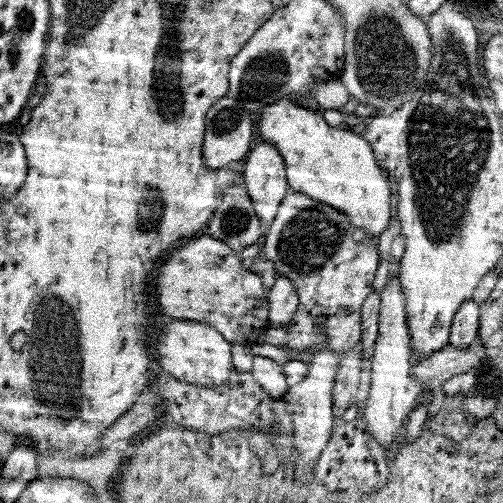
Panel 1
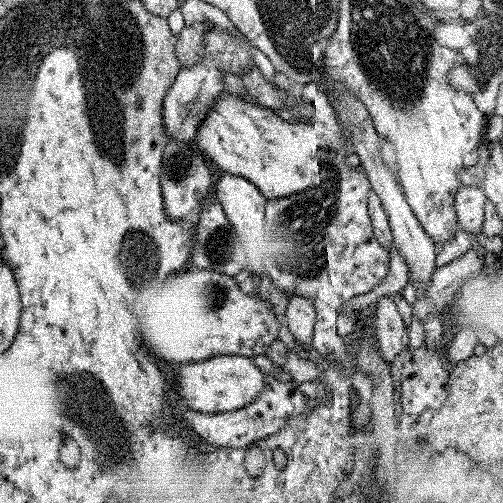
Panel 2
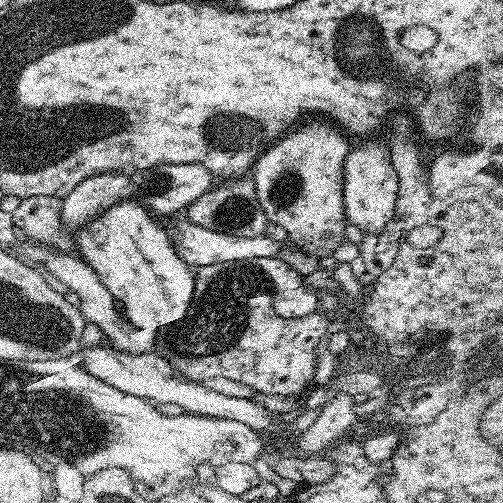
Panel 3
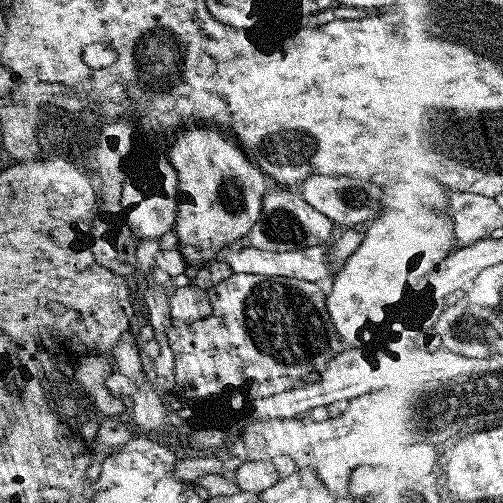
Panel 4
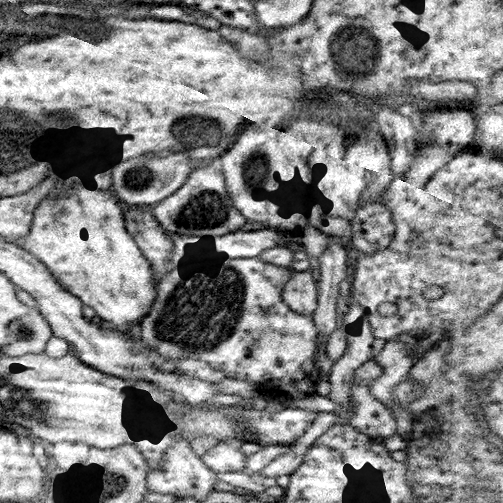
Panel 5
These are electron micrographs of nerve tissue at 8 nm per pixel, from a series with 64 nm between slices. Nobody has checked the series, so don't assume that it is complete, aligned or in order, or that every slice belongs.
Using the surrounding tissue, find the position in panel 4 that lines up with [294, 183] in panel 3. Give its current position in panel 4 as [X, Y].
[223, 199]

